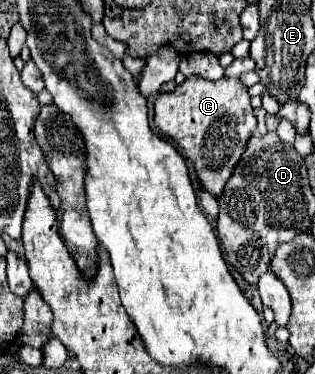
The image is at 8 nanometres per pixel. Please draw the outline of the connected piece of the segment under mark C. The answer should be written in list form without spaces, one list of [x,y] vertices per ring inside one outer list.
[[[191,76],[171,94],[157,96],[153,118],[157,130],[181,146],[185,156],[195,166],[201,188],[211,192],[215,198],[221,196],[221,188],[225,188],[229,174],[233,174],[233,166],[241,160],[241,154],[257,128],[251,96],[237,78],[221,78],[211,82]]]

